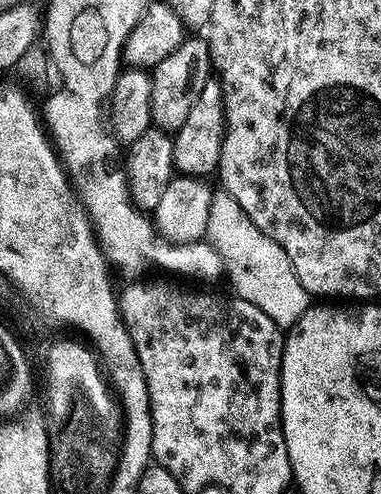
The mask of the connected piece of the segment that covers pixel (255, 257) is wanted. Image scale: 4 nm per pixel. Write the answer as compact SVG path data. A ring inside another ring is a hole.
M220 193L215 196L208 213L205 238L218 251L229 271L231 267L233 294L268 313L279 329L289 329L311 306L312 296L300 285L300 277L296 277L296 269L292 269L288 253L284 253L272 237L265 235L230 195Z

